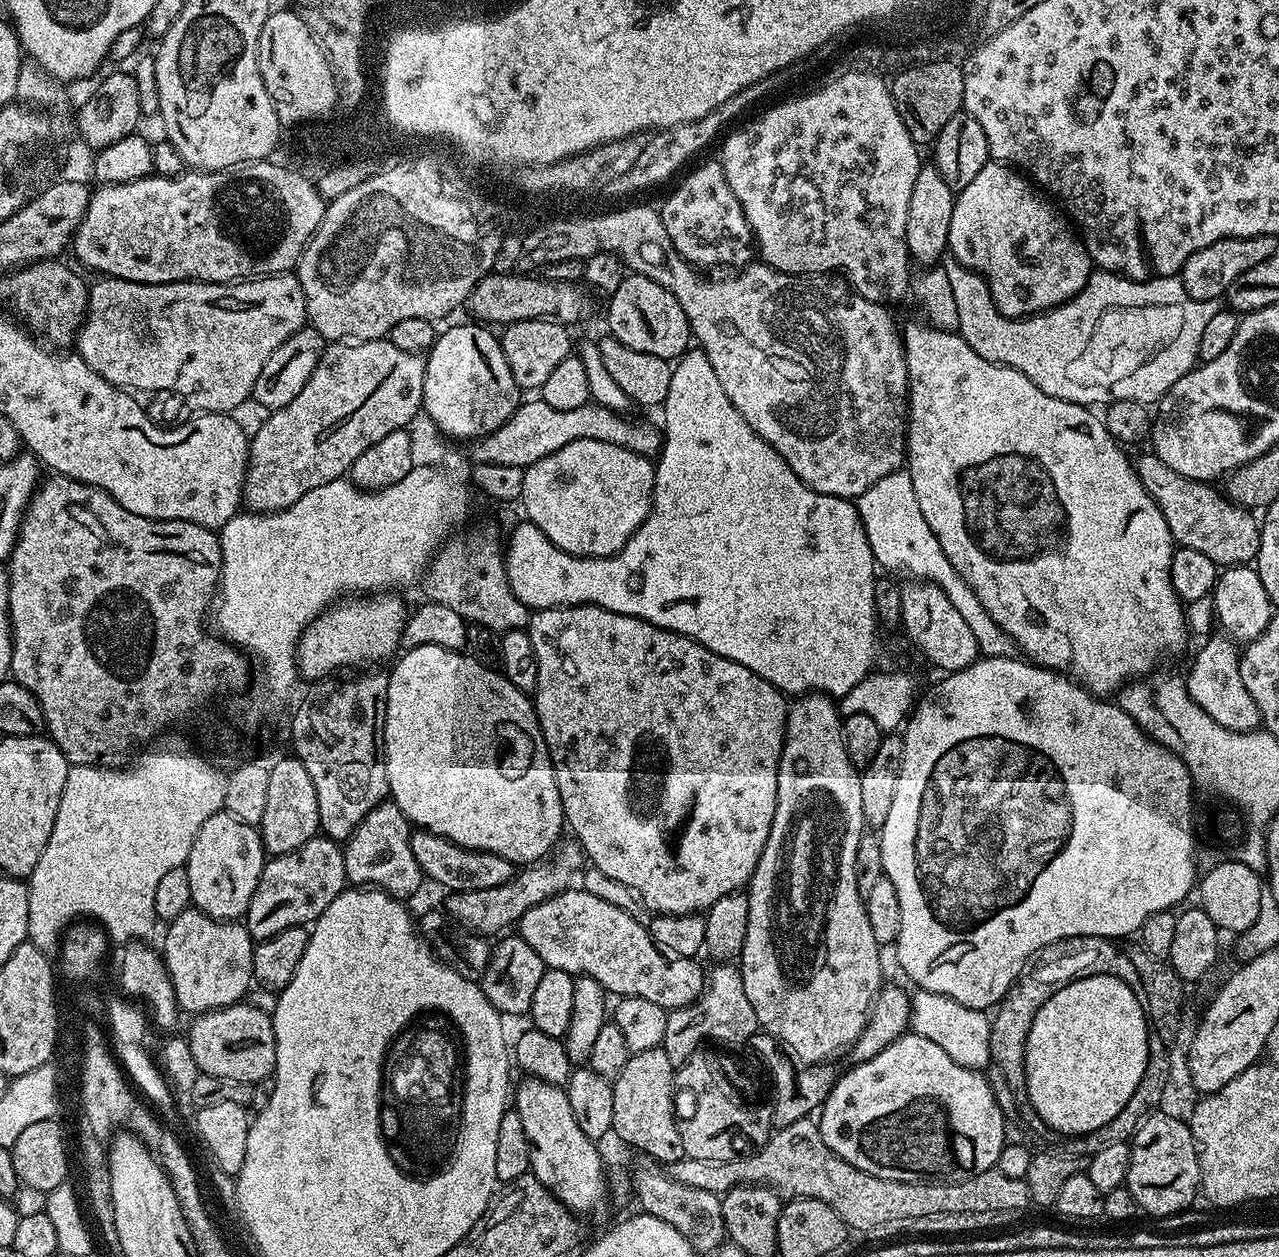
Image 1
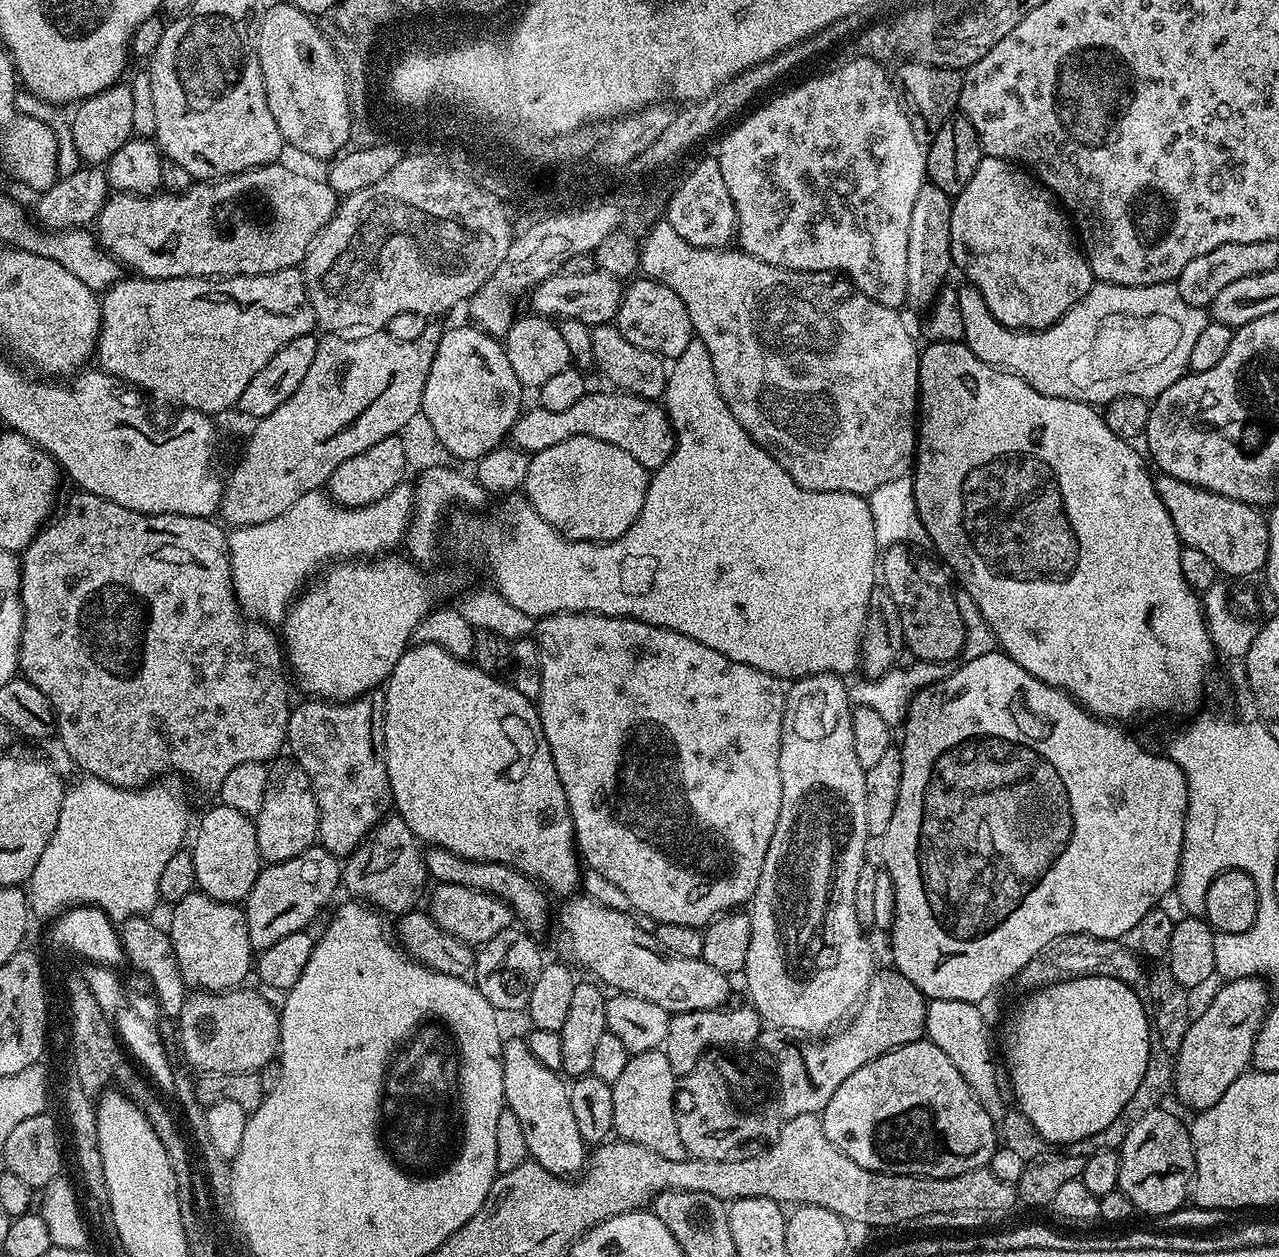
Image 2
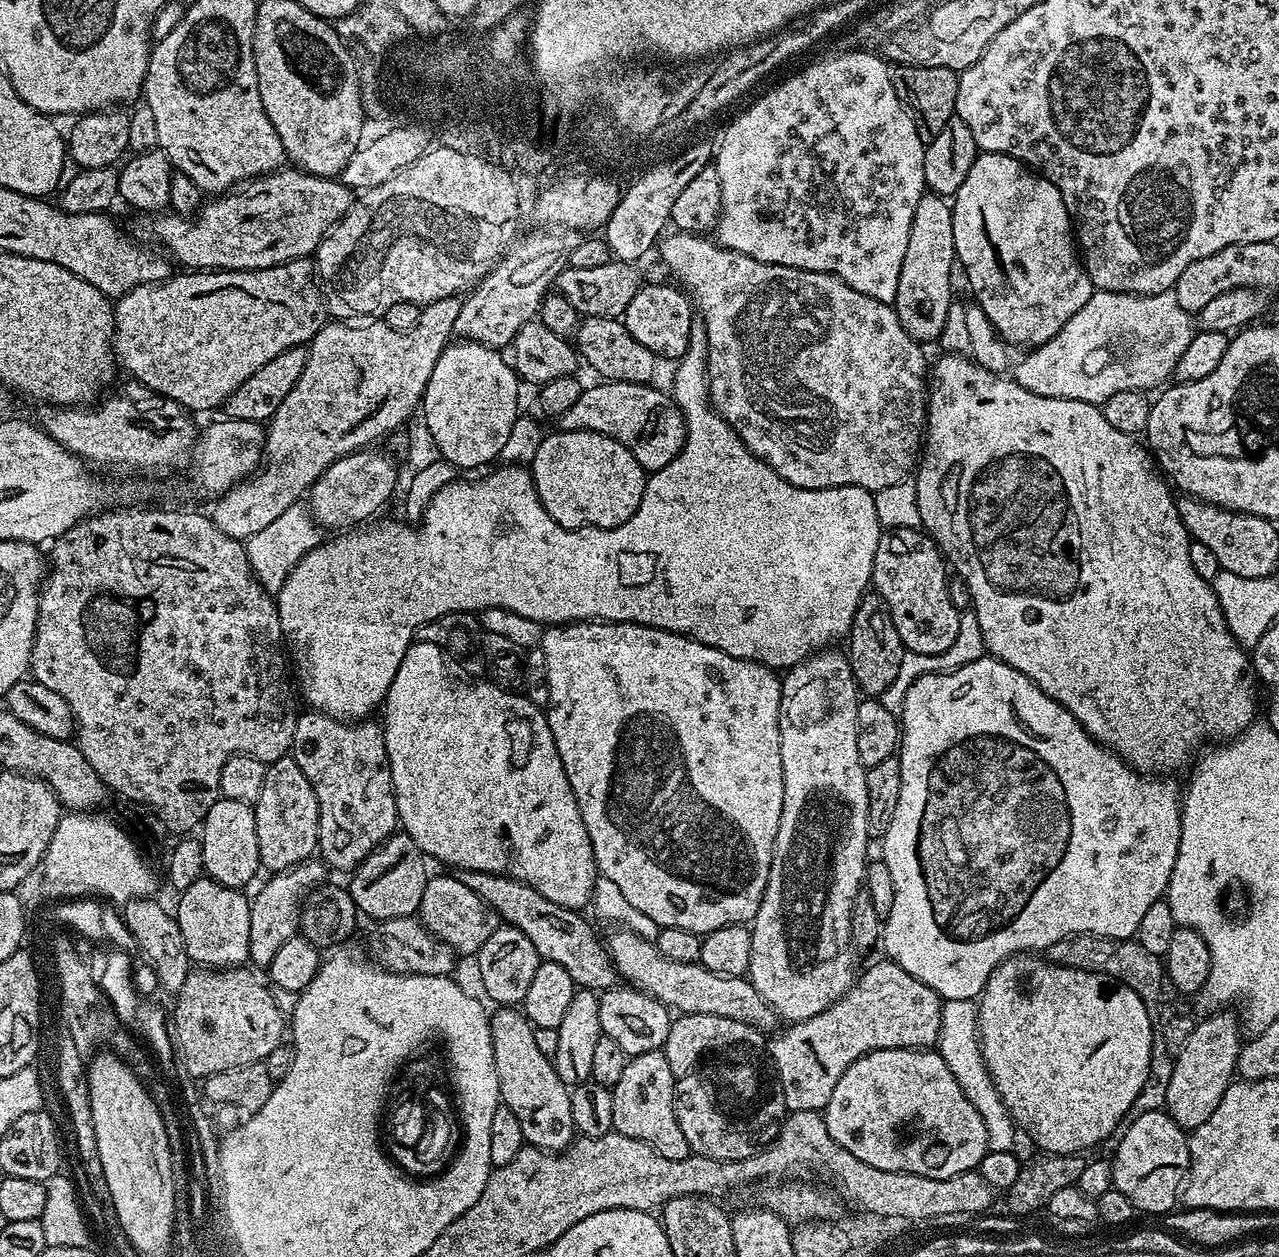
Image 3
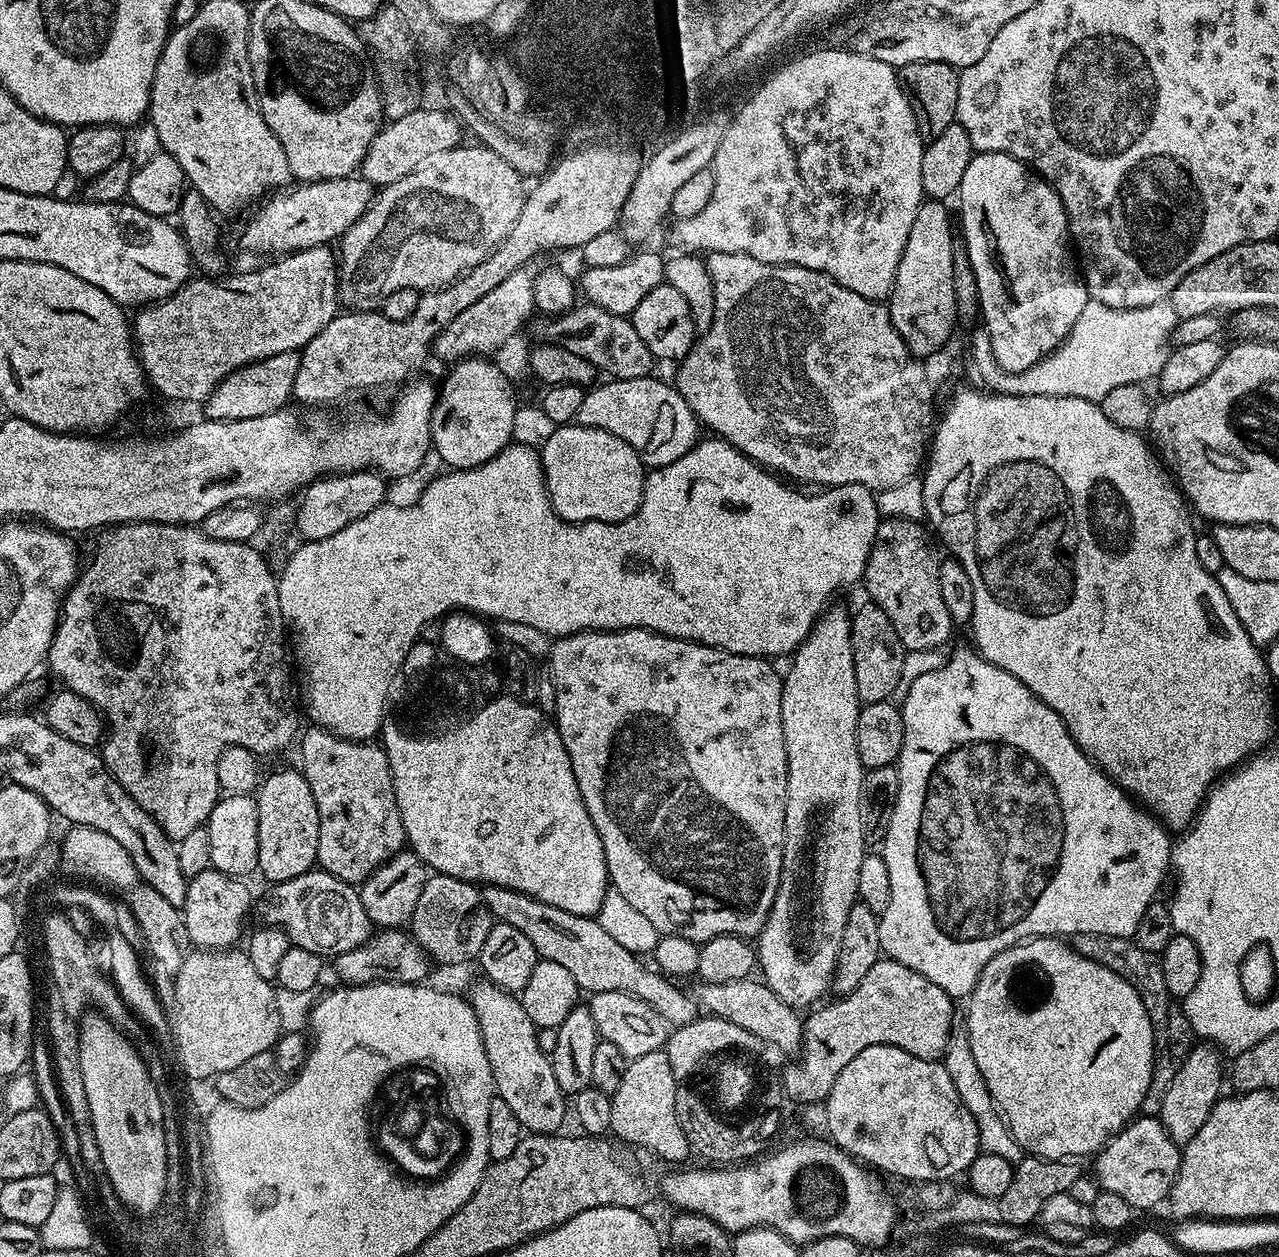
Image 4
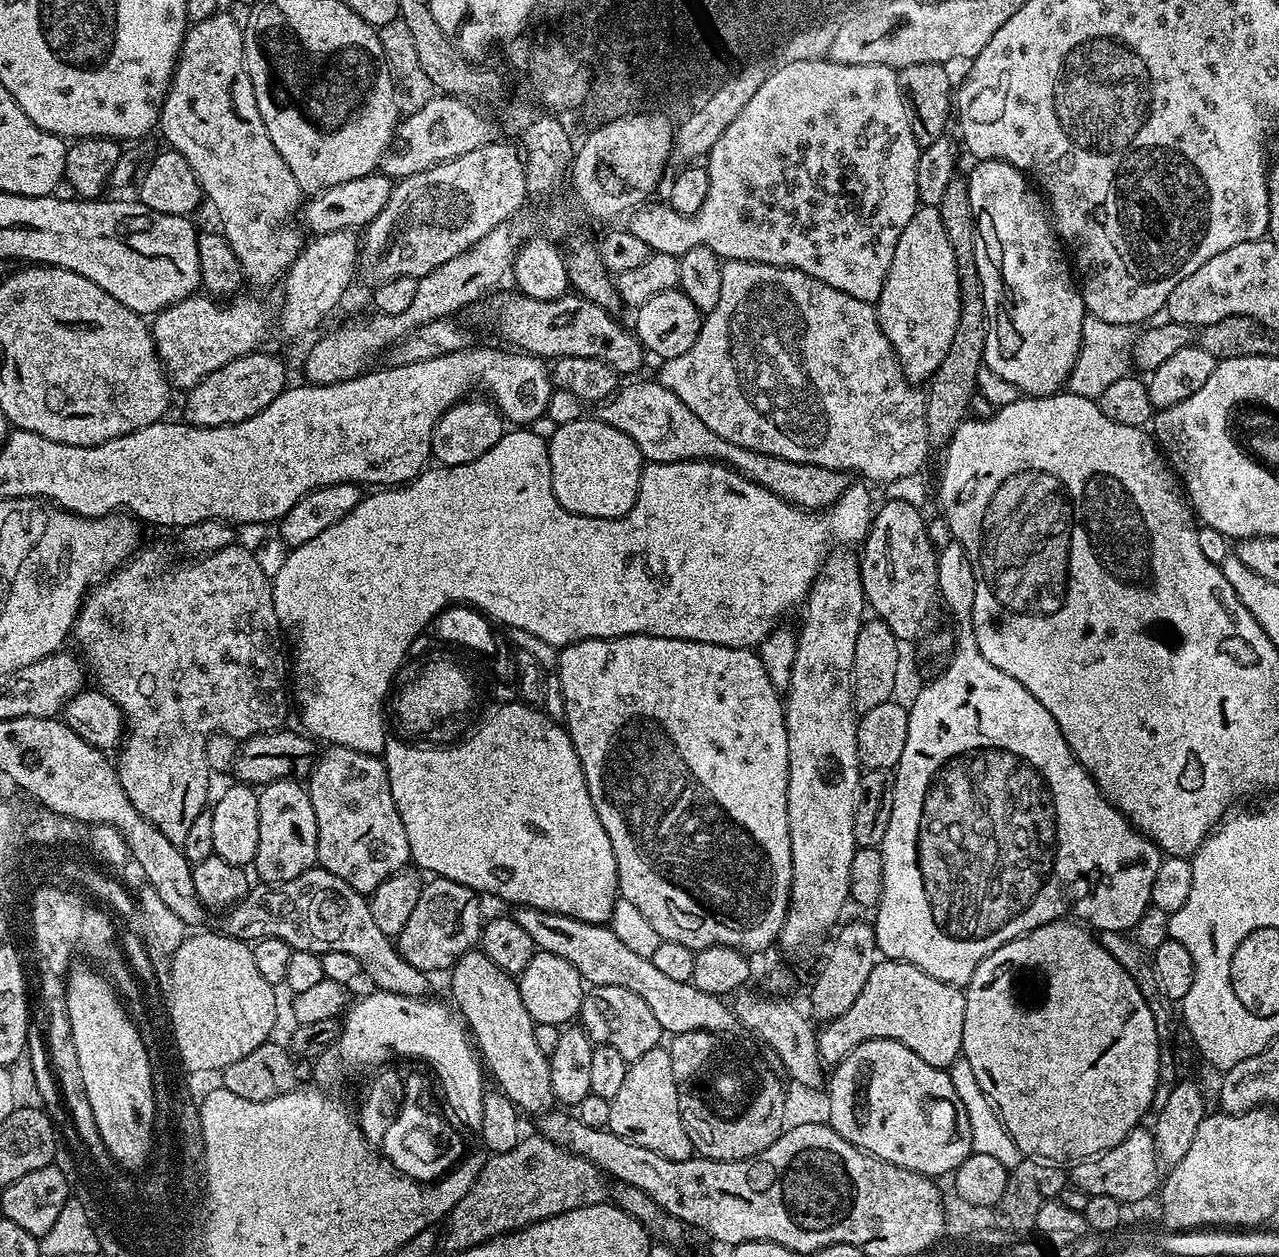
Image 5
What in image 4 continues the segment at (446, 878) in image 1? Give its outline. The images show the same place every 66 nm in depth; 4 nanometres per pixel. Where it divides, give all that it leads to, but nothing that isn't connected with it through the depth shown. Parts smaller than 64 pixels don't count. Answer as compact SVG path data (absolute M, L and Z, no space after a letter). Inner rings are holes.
M485 884L482 895L486 906L492 911L493 917L499 923L506 926L514 926L526 939L531 942L540 960L558 962L570 975L573 976L577 989L586 990L585 993L605 992L614 990L622 994L630 994L642 1002L646 1002L650 1008L664 1019L665 1024L675 1026L678 1024L689 1024L698 1015L698 1004L691 995L679 992L676 985L668 976L661 974L655 967L643 964L641 957L635 952L626 950L626 946L620 945L615 938L610 938L606 930L602 930L600 923L591 916L579 916L578 914L566 914L566 910L558 910L558 906L550 906L546 902L538 902L538 898L530 898L518 890L510 890L502 886Z

